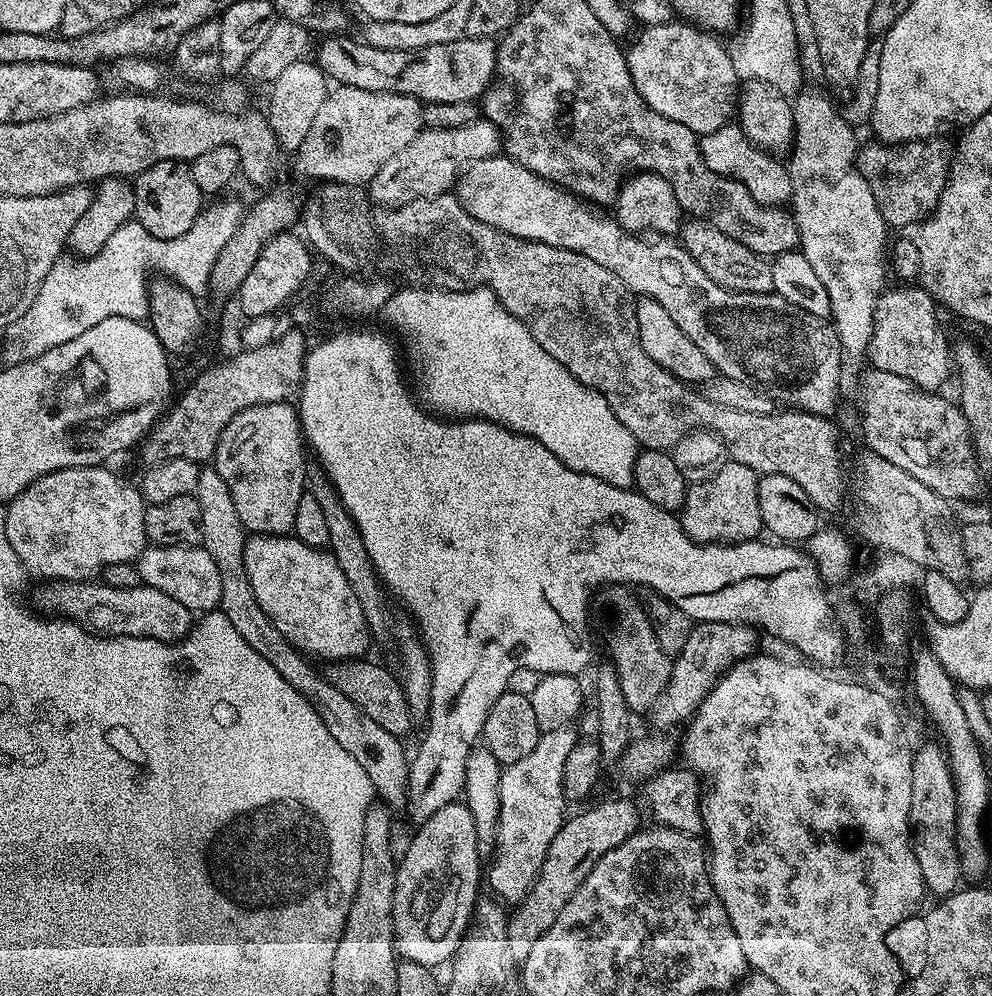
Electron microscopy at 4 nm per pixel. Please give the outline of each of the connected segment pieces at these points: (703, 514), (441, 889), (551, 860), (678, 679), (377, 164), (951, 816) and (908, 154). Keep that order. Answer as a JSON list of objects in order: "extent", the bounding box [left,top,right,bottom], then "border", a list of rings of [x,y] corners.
[{"extent":[678,462,764,544],"border":[[[729,462],[714,478],[691,485],[678,516],[684,533],[697,544],[734,544],[757,539],[764,526],[758,506],[759,481],[760,476],[750,466]]]},{"extent":[392,802,482,966],"border":[[[457,802],[450,806],[442,806],[442,810],[438,810],[438,814],[434,814],[425,824],[419,825],[415,829],[416,837],[412,840],[412,845],[405,850],[404,856],[399,857],[398,867],[396,870],[396,885],[394,886],[394,910],[392,911],[392,934],[397,953],[403,959],[410,962],[418,962],[419,964],[427,964],[429,966],[437,966],[436,964],[447,965],[449,961],[457,955],[458,949],[465,939],[466,933],[469,931],[470,925],[474,920],[474,909],[478,904],[478,895],[476,891],[480,888],[480,851],[482,845],[476,836],[476,827],[474,826],[474,818],[470,814],[467,803]]]},{"extent":[508,800,640,957],"border":[[[608,800],[605,804],[596,804],[593,808],[586,809],[581,816],[576,816],[573,820],[572,817],[565,819],[554,842],[550,844],[550,850],[546,852],[546,862],[542,864],[542,870],[538,874],[534,886],[528,891],[528,897],[515,905],[513,912],[516,913],[508,916],[510,950],[517,957],[528,956],[534,942],[538,942],[538,938],[542,938],[542,934],[546,934],[546,930],[550,930],[550,926],[554,926],[554,922],[558,922],[558,914],[562,914],[566,902],[570,902],[570,898],[574,898],[574,890],[578,890],[578,886],[582,886],[582,882],[586,882],[586,874],[590,874],[590,870],[594,870],[594,866],[598,866],[598,862],[602,862],[602,858],[606,858],[606,854],[610,854],[610,850],[622,846],[622,842],[629,840],[640,827],[640,812],[628,800]]]},{"extent":[650,623,757,730],"border":[[[697,623],[688,635],[686,646],[675,653],[672,662],[670,682],[663,694],[650,709],[653,729],[672,730],[675,724],[683,725],[691,720],[700,703],[708,697],[710,690],[720,681],[721,676],[739,660],[757,655],[757,629],[746,624],[702,624]]]},{"extent":[296,85,424,187],"border":[[[337,85],[323,100],[305,141],[299,147],[296,156],[298,170],[308,178],[316,178],[318,182],[356,187],[369,185],[374,176],[384,168],[384,164],[424,129],[424,109],[423,103],[410,95],[394,94],[393,91],[359,90],[358,87]]]},{"extent":[910,743,961,898],"border":[[[939,743],[924,744],[915,749],[912,757],[912,797],[910,818],[912,849],[922,870],[925,889],[936,898],[951,896],[961,887],[960,845],[958,843],[958,815],[956,783],[952,781],[945,749]]]},{"extent":[858,138,950,225],"border":[[[944,138],[895,146],[885,146],[879,142],[871,143],[859,149],[858,163],[860,173],[872,187],[885,225],[912,223],[915,225],[923,221],[935,209],[944,183],[948,181],[950,144],[948,148]]]}]

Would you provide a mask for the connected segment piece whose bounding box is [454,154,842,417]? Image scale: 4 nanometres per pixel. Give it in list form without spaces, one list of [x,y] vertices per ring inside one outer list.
[[[507,154],[493,155],[485,158],[485,160],[479,160],[473,163],[460,176],[454,188],[454,195],[460,201],[460,205],[478,222],[488,224],[492,228],[497,228],[499,232],[504,232],[508,236],[516,236],[525,242],[549,244],[550,246],[558,246],[566,250],[581,252],[582,254],[586,254],[586,258],[590,258],[593,262],[598,262],[598,266],[606,266],[606,270],[618,274],[618,278],[622,278],[622,282],[627,286],[629,292],[645,300],[658,302],[658,306],[662,306],[662,310],[666,310],[666,314],[670,314],[670,318],[674,318],[674,322],[678,322],[678,330],[682,330],[682,334],[686,334],[686,338],[690,338],[690,342],[694,342],[694,346],[698,346],[698,350],[702,350],[702,354],[706,354],[706,358],[710,358],[713,369],[721,377],[734,378],[734,382],[746,382],[746,386],[754,386],[754,390],[766,394],[780,406],[791,406],[793,409],[802,412],[813,412],[814,415],[822,417],[827,417],[829,415],[828,412],[835,410],[836,391],[840,388],[840,360],[842,361],[842,353],[840,351],[840,344],[836,341],[835,331],[831,327],[826,326],[825,321],[821,317],[811,316],[806,310],[798,310],[798,306],[786,302],[786,298],[776,295],[773,291],[731,292],[722,286],[718,286],[718,282],[706,278],[702,266],[698,266],[698,262],[694,262],[694,258],[690,258],[690,254],[684,249],[683,244],[672,238],[657,238],[652,234],[628,232],[627,229],[620,225],[619,220],[613,218],[611,215],[608,215],[609,217],[603,216],[600,213],[603,211],[597,210],[593,205],[581,200],[579,196],[573,196],[571,192],[568,192],[564,188],[559,188],[557,184],[552,184],[550,181],[542,179],[538,174],[526,170],[526,166],[522,166]]]

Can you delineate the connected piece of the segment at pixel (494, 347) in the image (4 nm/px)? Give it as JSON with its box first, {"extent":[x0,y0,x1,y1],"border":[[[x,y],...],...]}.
{"extent":[382,286,638,488],"border":[[[404,286],[401,292],[400,289],[393,291],[382,312],[383,315],[388,315],[389,322],[398,331],[405,332],[406,335],[416,339],[416,348],[420,351],[420,392],[418,388],[418,396],[423,407],[444,418],[479,418],[488,420],[491,424],[500,424],[512,432],[521,432],[523,436],[529,436],[538,442],[542,442],[542,446],[546,446],[546,450],[550,450],[550,454],[557,456],[570,470],[585,472],[594,478],[604,480],[610,486],[632,488],[635,485],[634,468],[638,455],[638,445],[634,434],[630,434],[630,430],[626,430],[626,426],[622,426],[622,422],[618,422],[614,410],[610,410],[610,406],[606,402],[606,398],[602,398],[602,394],[598,394],[592,388],[578,382],[566,370],[566,366],[562,366],[557,360],[550,358],[550,354],[546,354],[546,350],[542,350],[542,346],[538,346],[538,342],[532,337],[527,326],[518,318],[511,316],[502,307],[500,300],[493,294],[491,288],[485,286],[472,288],[468,292],[446,292],[431,286]]]}

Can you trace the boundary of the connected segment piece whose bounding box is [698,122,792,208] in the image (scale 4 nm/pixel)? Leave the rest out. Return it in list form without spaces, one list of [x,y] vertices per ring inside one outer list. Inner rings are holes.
[[[729,122],[722,126],[721,129],[714,130],[713,133],[706,133],[699,137],[700,154],[706,166],[710,166],[710,170],[714,170],[719,176],[726,176],[729,180],[736,180],[742,186],[746,186],[746,190],[750,190],[750,198],[754,198],[754,202],[765,204],[767,208],[775,208],[784,206],[791,201],[792,187],[790,186],[790,174],[787,167],[783,163],[780,164],[775,160],[775,155],[769,154],[761,148],[757,148],[748,140],[744,139],[744,134],[740,125],[736,122]]]

